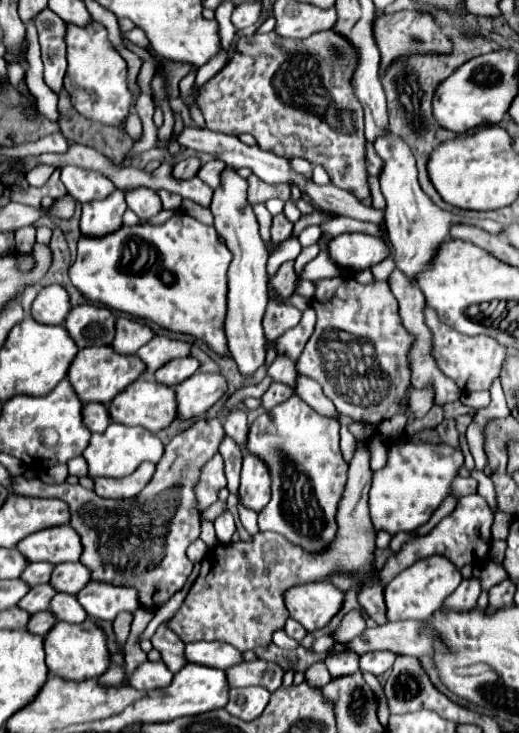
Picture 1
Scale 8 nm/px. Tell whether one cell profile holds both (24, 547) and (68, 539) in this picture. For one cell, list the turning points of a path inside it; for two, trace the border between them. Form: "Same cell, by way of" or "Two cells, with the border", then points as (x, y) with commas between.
Same cell, by way of (39, 540), (52, 543)

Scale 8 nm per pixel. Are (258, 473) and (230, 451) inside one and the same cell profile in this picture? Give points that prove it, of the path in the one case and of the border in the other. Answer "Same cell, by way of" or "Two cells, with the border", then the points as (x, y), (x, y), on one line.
Two cells, with the border (240, 500), (240, 472), (242, 469), (242, 458), (244, 454)

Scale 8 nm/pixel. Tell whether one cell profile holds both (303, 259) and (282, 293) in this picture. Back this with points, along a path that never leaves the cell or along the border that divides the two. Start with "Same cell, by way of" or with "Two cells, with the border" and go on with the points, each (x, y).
Two cells, with the border (293, 259), (295, 273), (298, 276), (298, 279), (296, 280), (296, 287)

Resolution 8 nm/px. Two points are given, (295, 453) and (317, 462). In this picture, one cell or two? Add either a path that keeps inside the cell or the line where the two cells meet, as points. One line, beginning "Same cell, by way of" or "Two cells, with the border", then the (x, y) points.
Same cell, by way of (305, 464)

